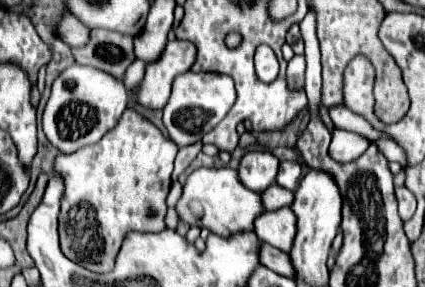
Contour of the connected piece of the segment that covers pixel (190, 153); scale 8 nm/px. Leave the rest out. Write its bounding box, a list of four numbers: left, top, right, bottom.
[171,141,203,184]

